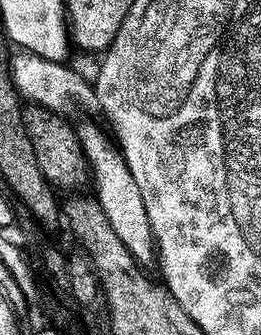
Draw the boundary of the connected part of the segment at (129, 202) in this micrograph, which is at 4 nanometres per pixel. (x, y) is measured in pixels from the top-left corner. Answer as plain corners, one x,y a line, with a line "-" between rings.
97,126
76,127
79,144
89,161
92,183
96,186
95,197
101,203
107,220
111,220
111,228
115,234
127,244
127,248
135,256
142,267
158,261
157,247
153,240
151,220
147,216
147,204
143,204
143,192
139,192
139,184
135,184
135,176
131,176
131,168
125,162
120,145
112,137
109,138

